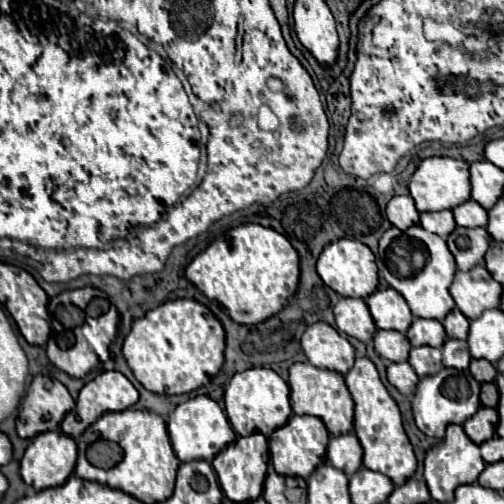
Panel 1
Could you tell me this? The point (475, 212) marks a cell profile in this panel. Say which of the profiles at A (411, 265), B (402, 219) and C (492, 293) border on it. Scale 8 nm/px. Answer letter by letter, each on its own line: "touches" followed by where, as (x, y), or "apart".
A: apart
B: apart
C: apart

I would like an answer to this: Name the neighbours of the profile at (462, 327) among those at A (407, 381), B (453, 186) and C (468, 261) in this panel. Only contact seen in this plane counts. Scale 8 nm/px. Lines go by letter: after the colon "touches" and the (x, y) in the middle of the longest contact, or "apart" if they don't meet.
A: apart
B: apart
C: apart

